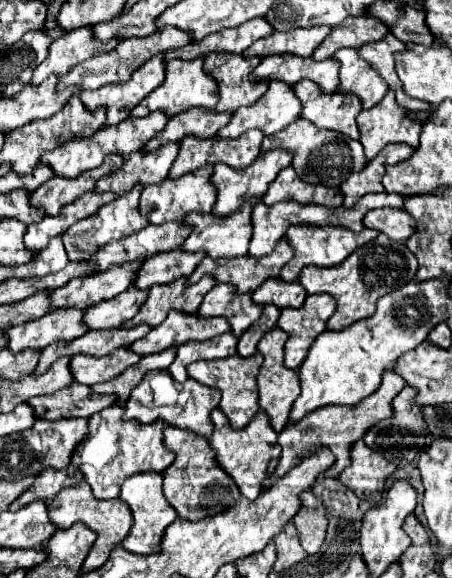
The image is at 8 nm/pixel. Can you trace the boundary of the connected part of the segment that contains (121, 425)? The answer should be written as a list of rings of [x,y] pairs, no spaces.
[[[110,406],[88,418],[90,434],[76,448],[76,456],[80,458],[80,472],[90,484],[94,496],[100,500],[118,498],[120,486],[124,484],[126,478],[142,472],[160,474],[174,460],[174,454],[166,452],[162,444],[162,422],[140,424],[134,420],[124,420],[122,414],[124,408]]]

